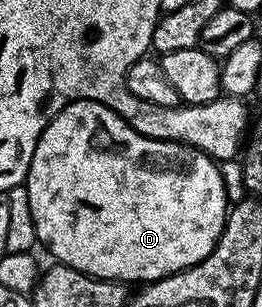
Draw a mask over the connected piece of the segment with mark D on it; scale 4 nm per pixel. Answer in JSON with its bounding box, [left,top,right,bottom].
[26,98,230,284]

